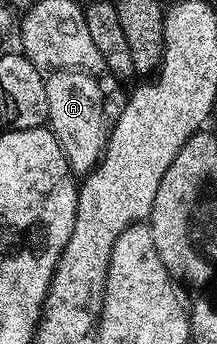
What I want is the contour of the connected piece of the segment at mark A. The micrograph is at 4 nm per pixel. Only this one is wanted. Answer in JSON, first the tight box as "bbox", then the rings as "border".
{"bbox":[46,70,109,176],"border":[[[57,70],[46,78],[47,125],[54,132],[72,173],[87,176],[96,169],[96,163],[104,157],[108,144],[109,127],[104,127],[104,98],[100,86],[91,73],[78,70]]]}

